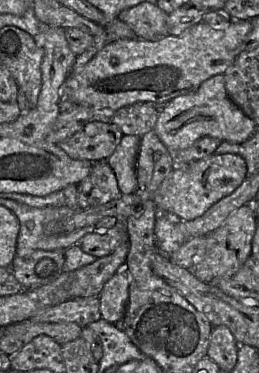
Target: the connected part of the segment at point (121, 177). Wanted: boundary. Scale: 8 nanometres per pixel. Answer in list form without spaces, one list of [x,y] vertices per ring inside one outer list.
[[[123,135],[117,148],[106,160],[116,176],[122,194],[134,193],[136,189],[136,162],[140,138]]]

